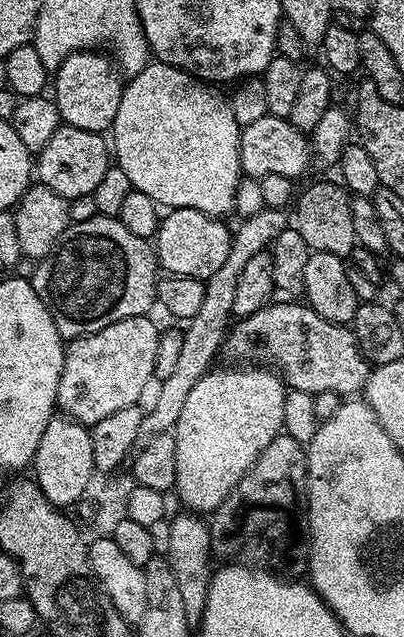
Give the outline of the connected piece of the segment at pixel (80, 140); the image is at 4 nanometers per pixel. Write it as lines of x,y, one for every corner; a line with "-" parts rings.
65,123
58,126
56,135
52,135
52,139
48,139
48,143
36,154
37,180
52,187
56,195
67,199
93,194
100,184
100,179
104,179
104,171
111,168
112,149
103,134
80,131
80,127

